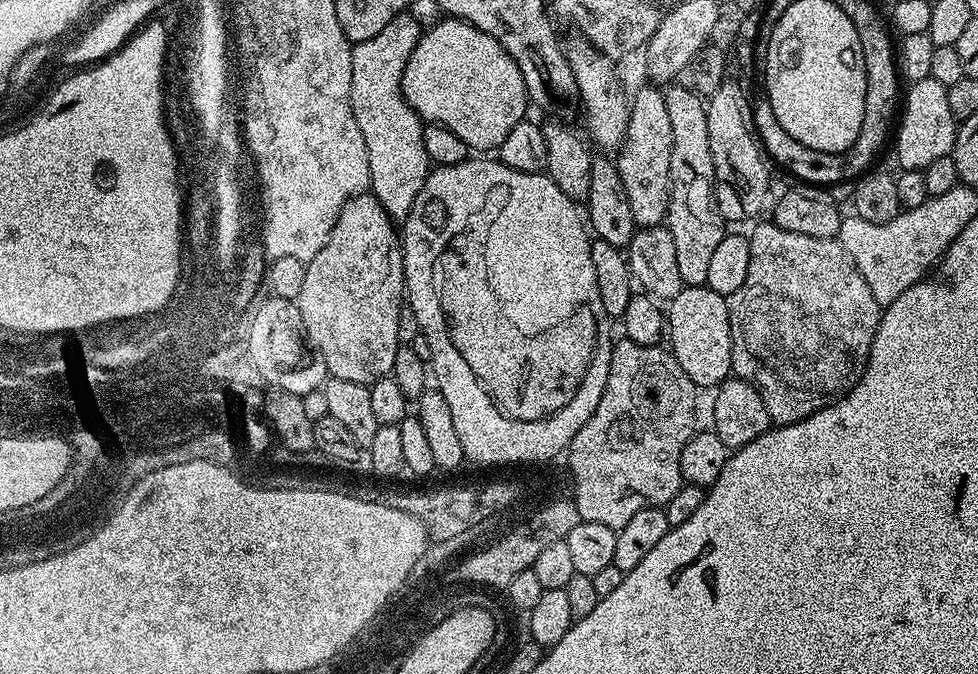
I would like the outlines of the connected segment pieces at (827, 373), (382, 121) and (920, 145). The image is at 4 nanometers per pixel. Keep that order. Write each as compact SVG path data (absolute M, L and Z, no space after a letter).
M771 222L757 223L748 236L750 270L746 282L727 296L732 372L750 382L766 402L768 419L773 425L793 424L827 404L834 404L860 380L868 365L874 334L880 325L882 305L870 294L866 278L858 274L850 254L839 239L809 238L782 230Z
M409 14L395 16L374 38L352 44L352 77L350 102L352 113L366 138L366 154L370 158L371 195L393 218L410 214L418 190L426 182L430 161L422 142L425 121L404 100L404 71L414 46L418 46L422 27Z
M929 78L911 85L903 97L902 115L894 132L896 160L901 164L899 167L904 170L910 168L923 170L926 166L930 166L930 162L934 162L934 158L949 155L956 141L957 127L957 120L950 114L948 90L942 86L942 82Z

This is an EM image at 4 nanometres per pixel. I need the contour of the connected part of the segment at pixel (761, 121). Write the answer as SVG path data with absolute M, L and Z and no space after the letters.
M767 98L757 99L752 105L752 117L756 133L760 136L760 144L768 153L769 161L777 169L785 168L796 180L801 180L801 185L816 186L812 184L848 184L860 179L865 172L856 168L856 148L851 145L844 152L823 152L822 150L810 150L810 146L802 146L798 138L794 138L774 118L774 110L770 107Z

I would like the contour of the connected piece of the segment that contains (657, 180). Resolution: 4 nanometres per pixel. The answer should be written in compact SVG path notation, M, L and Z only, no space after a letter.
M648 87L652 88L640 88L636 93L631 93L624 143L614 156L630 210L634 214L634 222L640 228L655 228L665 223L670 191L672 135L666 98L659 87Z

